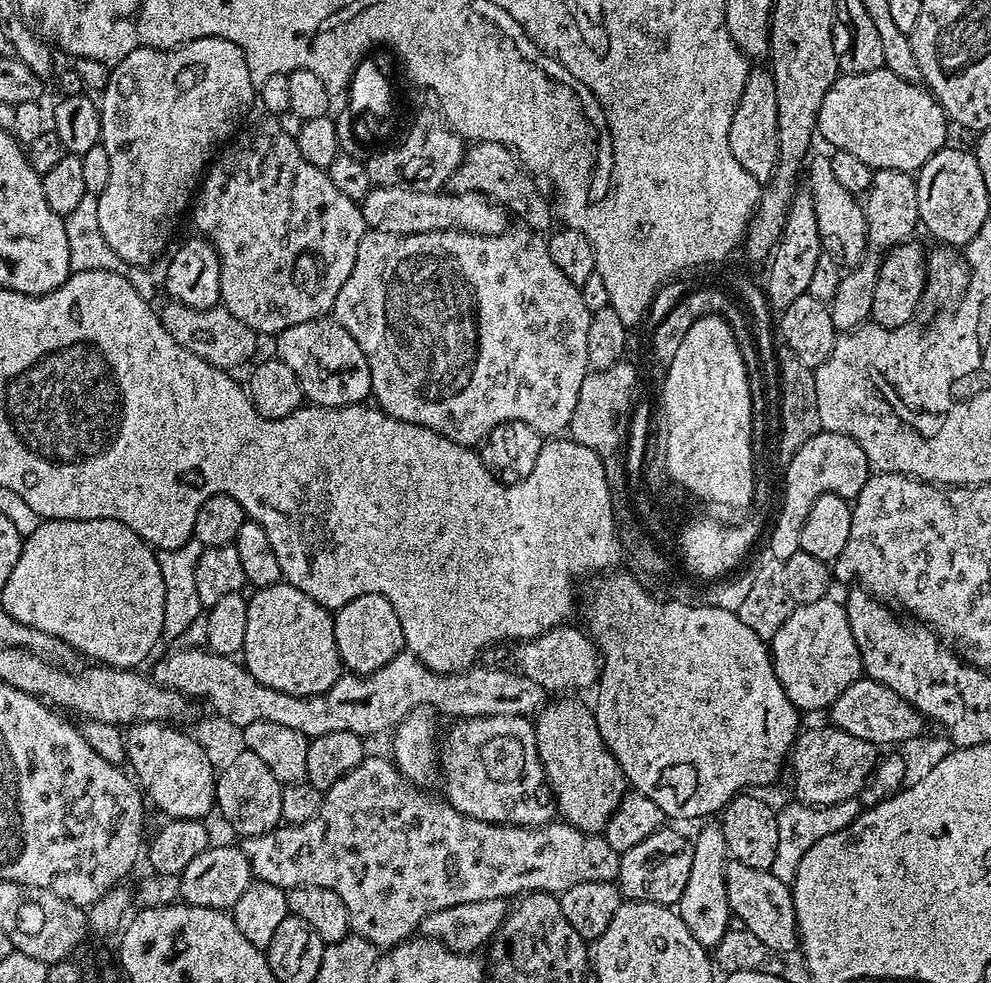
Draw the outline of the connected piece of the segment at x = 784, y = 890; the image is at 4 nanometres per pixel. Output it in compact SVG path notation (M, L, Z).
M729 859L726 866L726 894L733 917L747 932L754 934L754 938L766 942L766 946L777 954L797 951L798 925L792 890L789 885L774 878L771 870L745 866L743 862Z

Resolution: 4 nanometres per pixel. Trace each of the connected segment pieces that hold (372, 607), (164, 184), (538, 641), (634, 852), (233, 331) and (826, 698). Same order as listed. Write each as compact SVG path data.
M363 592L346 602L346 606L335 609L334 638L338 642L341 665L357 676L370 675L374 670L386 666L390 658L405 651L402 622L398 622L394 606L373 592Z
M213 36L191 40L179 48L136 48L110 69L109 80L98 100L100 138L110 158L109 182L96 196L98 226L102 226L102 238L110 242L110 250L118 258L148 266L167 246L180 215L189 211L202 173L214 153L237 135L240 116L246 115L252 104L254 108L258 88L241 48Z
M583 627L551 628L532 640L525 640L515 649L514 664L530 682L538 682L548 694L580 694L583 688L591 689L600 678L600 650Z
M671 826L658 829L650 838L630 846L630 850L620 853L620 875L618 883L621 893L629 900L654 902L655 904L679 905L682 890L690 879L690 865L694 862L693 841L688 840Z
M168 302L165 308L159 309L159 313L162 326L166 326L170 338L174 338L178 346L190 350L190 354L198 354L198 358L210 362L210 366L237 370L256 352L258 333L250 326L238 322L238 318L234 318L234 314L222 306L198 309Z
M825 598L796 606L771 638L772 665L786 690L786 698L801 713L831 709L833 702L854 681L861 679L860 655L848 615L838 599Z

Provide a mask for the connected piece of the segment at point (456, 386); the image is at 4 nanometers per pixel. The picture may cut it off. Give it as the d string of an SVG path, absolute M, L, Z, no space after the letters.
M520 226L517 232L503 234L429 234L426 236L391 236L389 232L369 231L358 242L358 258L354 258L354 270L346 278L342 290L338 290L334 319L358 342L366 362L370 366L372 396L380 411L402 422L426 426L455 444L483 445L499 424L507 420L526 422L534 431L552 438L563 433L574 418L574 406L578 403L578 390L589 374L586 358L586 334L590 330L592 313L582 302L580 286L570 282L554 261L550 259L548 241L541 233Z

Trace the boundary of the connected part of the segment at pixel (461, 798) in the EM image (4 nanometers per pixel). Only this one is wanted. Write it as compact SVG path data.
M526 716L460 718L438 748L438 772L444 775L443 799L454 810L491 824L542 828L553 823L556 801L546 783L536 749L536 729Z

